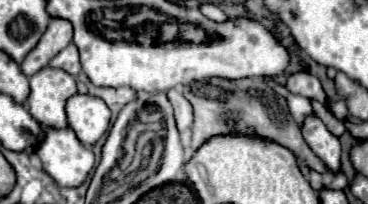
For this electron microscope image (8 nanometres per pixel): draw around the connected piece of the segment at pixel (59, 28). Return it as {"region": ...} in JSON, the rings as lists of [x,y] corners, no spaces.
{"region":[[[54,17],[50,21],[46,33],[42,35],[40,43],[26,55],[26,59],[22,63],[22,73],[26,77],[32,77],[42,67],[46,67],[50,63],[50,59],[56,57],[72,41],[72,35],[74,35],[72,23],[68,19]]]}

